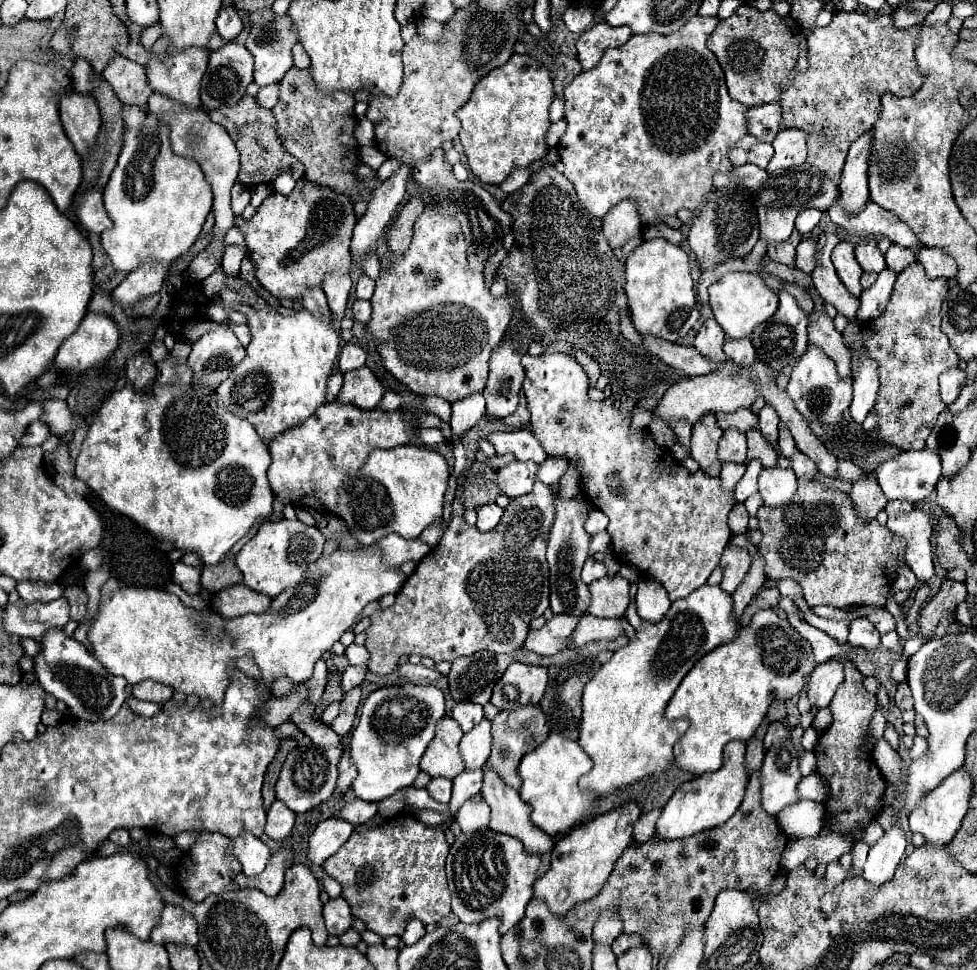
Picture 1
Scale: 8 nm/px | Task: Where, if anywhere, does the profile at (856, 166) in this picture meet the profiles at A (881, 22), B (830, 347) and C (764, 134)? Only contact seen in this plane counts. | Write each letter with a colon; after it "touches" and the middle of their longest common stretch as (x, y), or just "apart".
A: touches (847, 153)
B: apart
C: apart

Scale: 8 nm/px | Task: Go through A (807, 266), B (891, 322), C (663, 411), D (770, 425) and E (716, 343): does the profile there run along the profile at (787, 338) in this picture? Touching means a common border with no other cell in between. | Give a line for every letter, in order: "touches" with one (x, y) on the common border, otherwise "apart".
A: apart
B: apart
C: touches (767, 364)
D: apart
E: apart

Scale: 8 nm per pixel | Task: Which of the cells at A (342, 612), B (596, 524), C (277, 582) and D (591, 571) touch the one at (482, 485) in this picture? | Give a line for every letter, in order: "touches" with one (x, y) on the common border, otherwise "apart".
A: apart
B: apart
C: apart
D: apart

